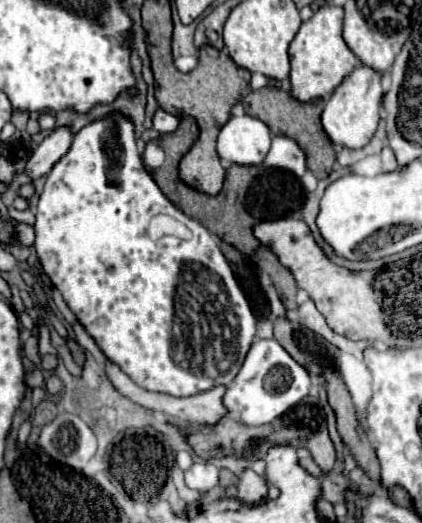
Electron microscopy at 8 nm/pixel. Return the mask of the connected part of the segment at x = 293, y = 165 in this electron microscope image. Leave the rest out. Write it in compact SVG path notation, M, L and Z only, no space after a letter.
M283 135L273 137L271 149L269 149L267 157L263 159L263 165L291 171L297 177L301 177L307 171L305 153L299 149L299 145L295 141L291 141L289 137L283 137Z

